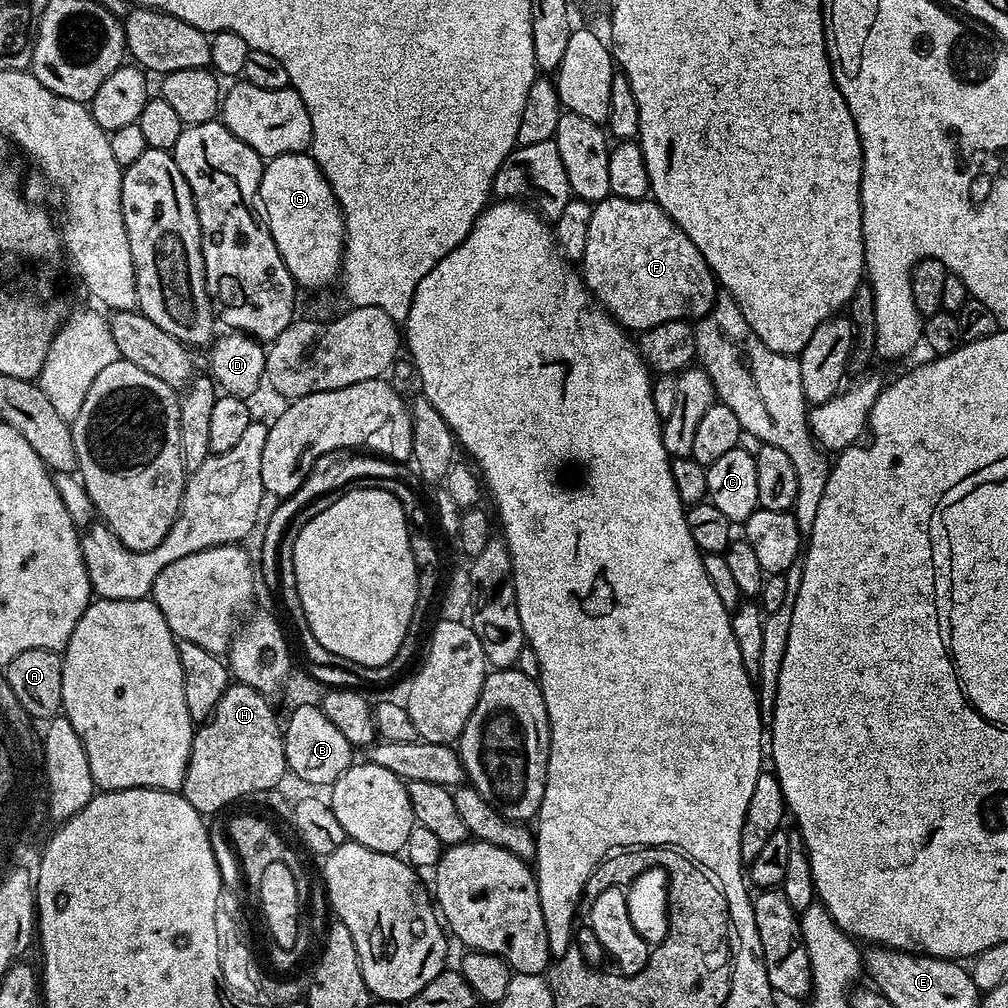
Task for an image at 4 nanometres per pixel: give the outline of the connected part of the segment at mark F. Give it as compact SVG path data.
M611 195L606 202L593 207L582 275L584 284L592 291L596 301L603 304L623 328L636 334L662 326L662 322L704 316L711 310L718 295L718 281L698 248L688 243L688 236L673 225L671 218L651 198L631 200Z

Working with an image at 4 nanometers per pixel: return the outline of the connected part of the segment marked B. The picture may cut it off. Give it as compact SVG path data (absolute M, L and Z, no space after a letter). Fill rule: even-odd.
M298 705L290 712L288 724L286 720L282 728L288 772L308 784L332 785L346 769L352 767L354 746L346 738L346 734L342 734L342 730L338 730L338 726L334 726L334 722L326 718L323 707Z

